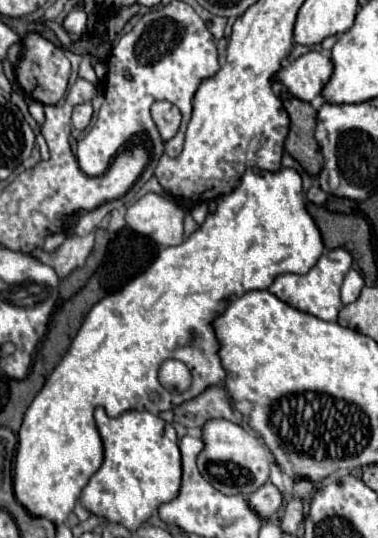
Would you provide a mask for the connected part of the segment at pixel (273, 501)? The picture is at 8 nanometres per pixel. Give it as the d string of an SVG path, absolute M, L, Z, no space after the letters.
M267 482L267 484L263 484L257 492L253 492L249 498L247 498L247 502L249 502L249 506L251 506L251 510L261 518L261 520L269 520L275 512L277 512L277 508L281 506L281 494L279 494L279 490L271 484L271 482Z

